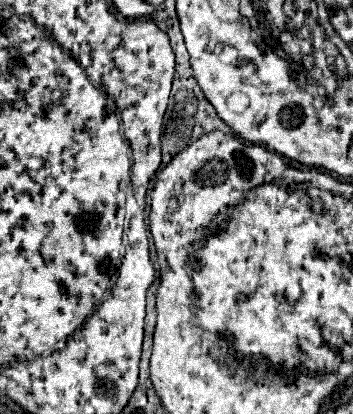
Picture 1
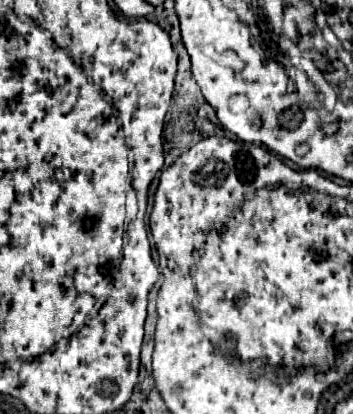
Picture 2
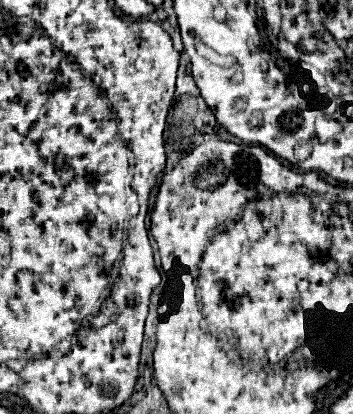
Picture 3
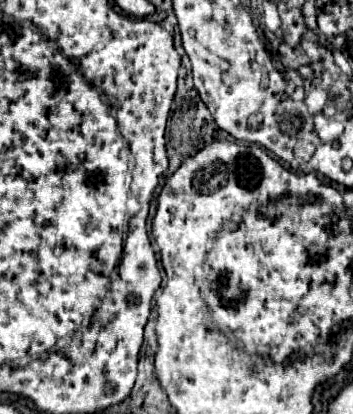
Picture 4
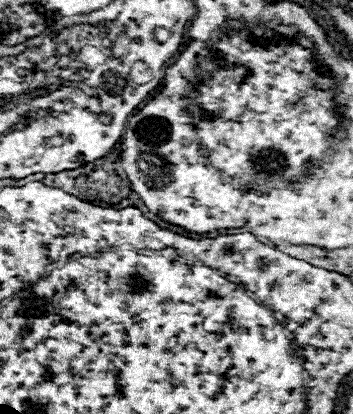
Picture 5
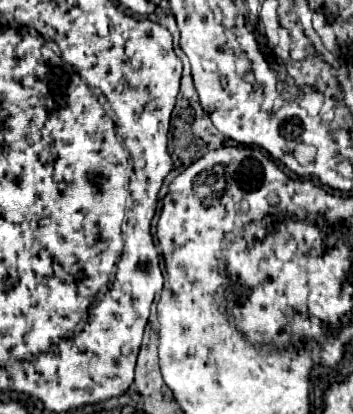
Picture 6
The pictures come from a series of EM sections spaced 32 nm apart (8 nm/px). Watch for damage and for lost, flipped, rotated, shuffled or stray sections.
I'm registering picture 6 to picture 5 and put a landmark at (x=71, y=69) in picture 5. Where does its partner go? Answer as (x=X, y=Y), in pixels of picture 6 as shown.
(x=298, y=83)

